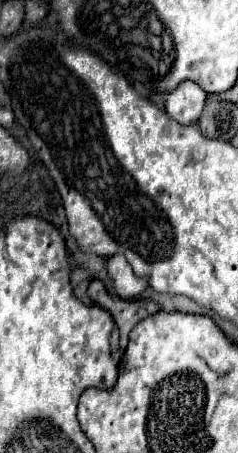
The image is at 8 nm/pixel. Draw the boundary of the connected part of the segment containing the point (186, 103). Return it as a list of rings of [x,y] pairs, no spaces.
[[[190,80],[166,92],[166,112],[180,124],[198,122],[198,116],[204,110],[204,102],[206,102],[206,92],[196,82]]]

